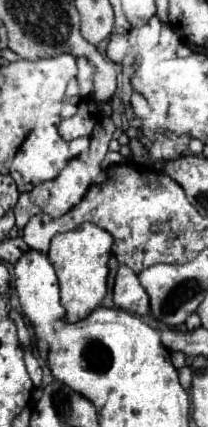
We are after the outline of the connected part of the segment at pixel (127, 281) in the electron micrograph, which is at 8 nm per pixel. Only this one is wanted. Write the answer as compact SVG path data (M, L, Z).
M118 265L114 287L112 287L112 299L116 307L126 309L130 313L136 313L136 315L148 313L148 295L140 285L136 273L124 265Z

